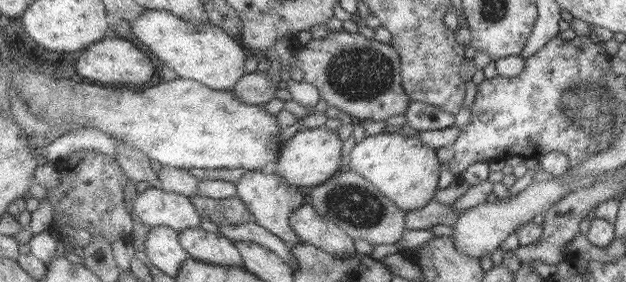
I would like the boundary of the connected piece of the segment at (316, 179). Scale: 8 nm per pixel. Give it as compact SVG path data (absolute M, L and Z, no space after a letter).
M325 126L301 129L279 146L275 157L277 164L275 173L288 184L297 187L318 186L338 174L342 145L343 140L338 133L332 132Z

